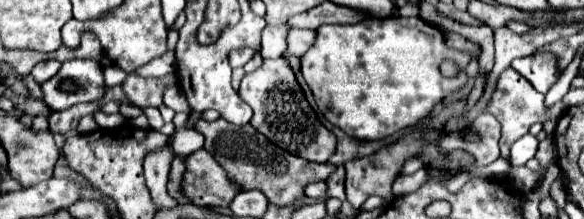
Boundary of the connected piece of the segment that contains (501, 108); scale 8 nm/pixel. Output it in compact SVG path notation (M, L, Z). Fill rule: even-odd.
M506 69L500 79L498 79L498 87L494 91L494 97L488 105L488 113L492 113L500 125L502 125L502 141L500 141L500 149L502 149L502 157L508 159L508 153L510 153L510 147L514 141L518 141L522 135L528 133L530 125L534 123L544 123L548 119L558 120L564 115L563 103L558 101L550 109L544 105L544 95L538 93L530 81L526 81L520 73L516 73L514 69Z

